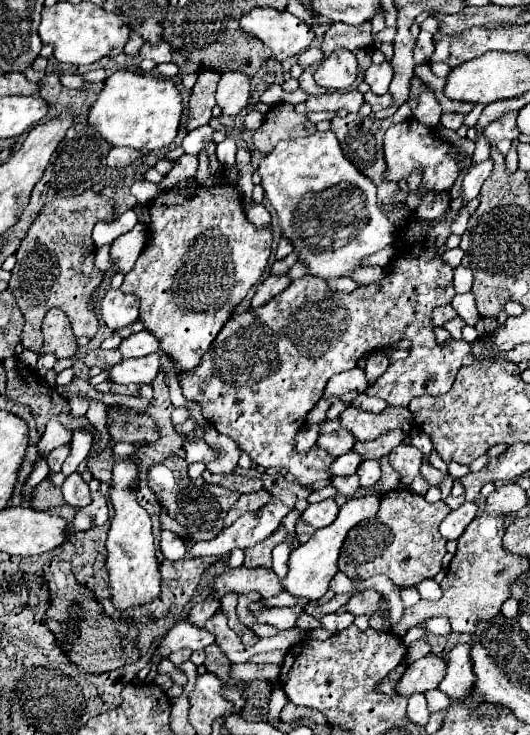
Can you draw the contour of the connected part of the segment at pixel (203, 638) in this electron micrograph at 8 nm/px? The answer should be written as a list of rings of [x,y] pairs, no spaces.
[[[186,620],[178,622],[168,636],[164,638],[162,646],[158,646],[158,650],[154,652],[152,660],[164,660],[170,656],[170,652],[180,650],[180,648],[190,648],[190,650],[204,650],[208,644],[212,644],[216,638],[206,630],[206,628],[198,628]]]

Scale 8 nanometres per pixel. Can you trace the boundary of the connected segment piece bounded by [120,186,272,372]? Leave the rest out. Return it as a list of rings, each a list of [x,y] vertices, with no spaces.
[[[218,186],[214,190],[198,188],[194,198],[184,196],[178,188],[164,190],[152,202],[150,214],[150,246],[126,274],[120,290],[126,294],[132,292],[140,298],[140,320],[160,340],[160,350],[176,362],[176,370],[192,370],[234,314],[234,308],[262,278],[270,258],[272,232],[268,228],[256,230],[246,220],[240,194],[230,186]]]

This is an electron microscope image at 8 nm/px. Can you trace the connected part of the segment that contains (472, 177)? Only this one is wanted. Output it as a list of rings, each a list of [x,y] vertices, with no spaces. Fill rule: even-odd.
[[[484,160],[484,162],[478,162],[476,166],[472,166],[468,170],[468,174],[464,176],[464,182],[462,182],[462,190],[464,190],[464,202],[468,204],[472,198],[476,198],[480,194],[480,188],[484,184],[484,180],[490,176],[492,172],[492,160]]]

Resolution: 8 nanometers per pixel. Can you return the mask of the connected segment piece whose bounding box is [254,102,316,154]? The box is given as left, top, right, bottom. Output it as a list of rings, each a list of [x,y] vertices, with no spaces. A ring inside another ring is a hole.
[[[283,102],[270,108],[262,126],[254,132],[254,148],[262,154],[270,154],[280,140],[294,140],[316,132],[314,122],[305,114],[295,111],[295,106]]]

